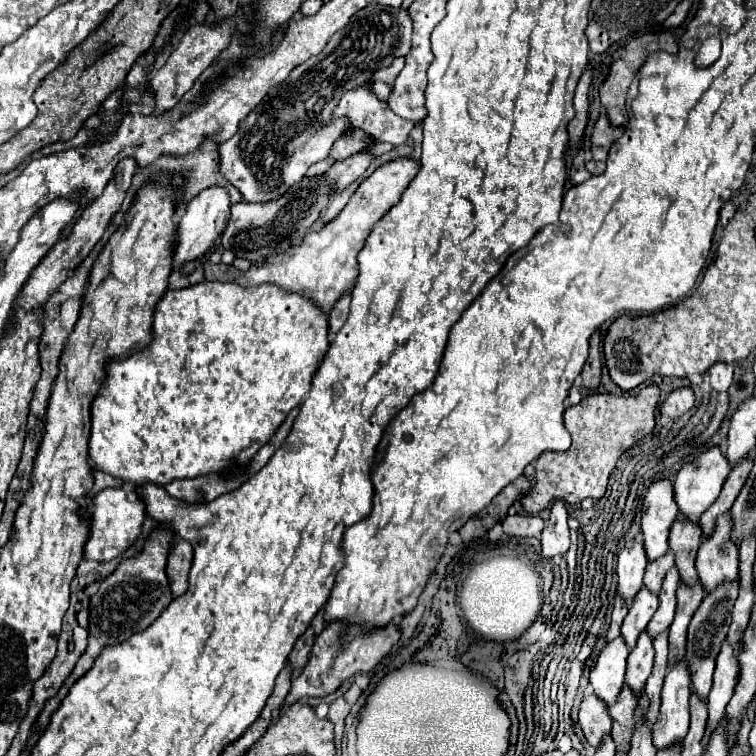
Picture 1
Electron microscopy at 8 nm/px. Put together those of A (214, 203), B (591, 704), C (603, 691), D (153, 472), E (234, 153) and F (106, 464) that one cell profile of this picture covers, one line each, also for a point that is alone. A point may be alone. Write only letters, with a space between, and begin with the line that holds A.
A
B
C
D F
E

